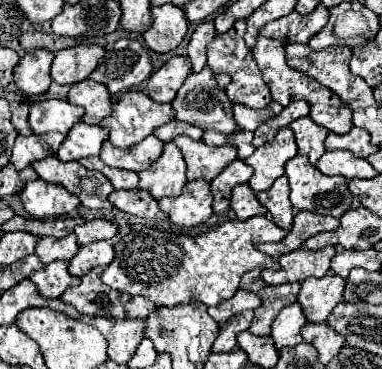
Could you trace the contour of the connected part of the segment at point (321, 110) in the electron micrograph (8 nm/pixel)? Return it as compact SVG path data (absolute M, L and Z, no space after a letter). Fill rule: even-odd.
M257 36L257 44L251 48L251 54L253 54L253 60L257 62L259 70L261 70L261 76L265 80L265 84L269 86L269 92L273 96L273 100L277 100L281 106L287 106L291 104L293 100L305 100L309 102L311 106L311 112L309 116L325 126L327 130L335 132L335 134L345 134L347 130L351 130L351 110L339 100L337 94L333 94L331 90L327 90L323 84L319 84L317 80L313 78L307 78L307 74L303 72L297 72L297 70L291 70L283 58L283 44L273 40L273 38L265 38L265 36Z

